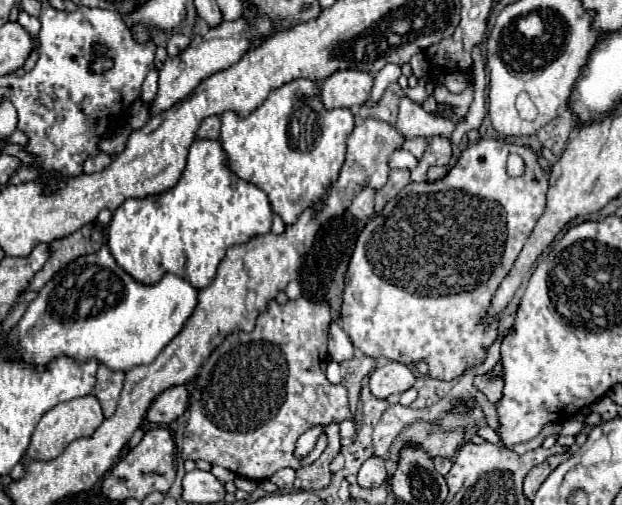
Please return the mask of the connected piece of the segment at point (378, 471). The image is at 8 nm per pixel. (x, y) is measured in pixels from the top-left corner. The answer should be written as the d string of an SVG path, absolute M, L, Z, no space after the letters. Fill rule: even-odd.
M378 456L368 458L358 472L358 484L362 488L376 488L376 486L384 484L386 478L388 478L388 472L384 466L384 460Z

